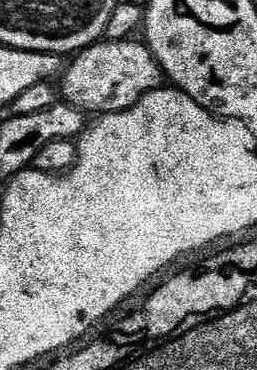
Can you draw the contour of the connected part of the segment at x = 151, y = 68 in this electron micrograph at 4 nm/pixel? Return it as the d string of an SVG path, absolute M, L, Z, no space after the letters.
M103 38L84 48L82 52L74 53L61 73L62 80L62 99L88 114L129 110L129 106L141 102L145 94L164 87L165 84L163 70L157 58L148 50L146 43L135 38Z

